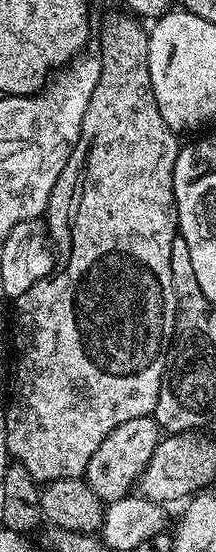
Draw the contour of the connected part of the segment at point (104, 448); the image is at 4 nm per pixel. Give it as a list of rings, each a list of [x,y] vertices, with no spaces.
[[[152,416],[136,417],[120,424],[104,438],[103,444],[92,454],[84,475],[86,483],[99,499],[108,504],[129,495],[137,485],[159,441],[160,427]]]

